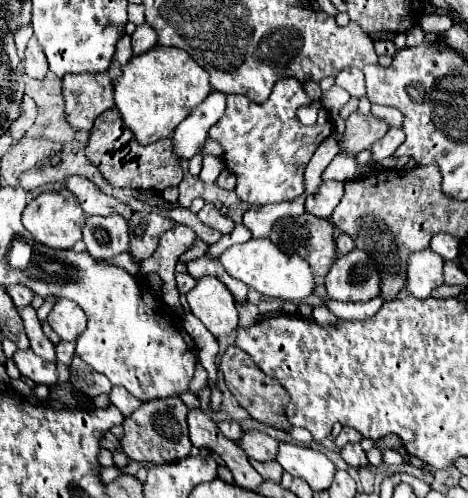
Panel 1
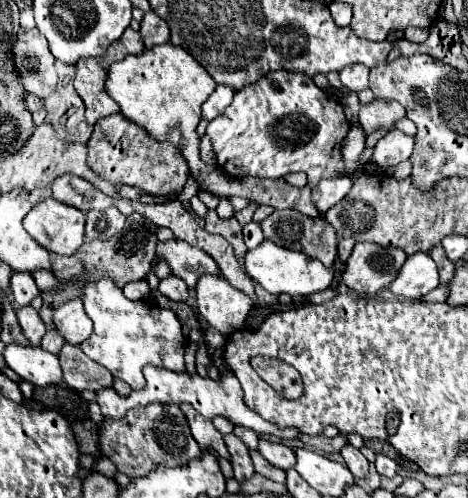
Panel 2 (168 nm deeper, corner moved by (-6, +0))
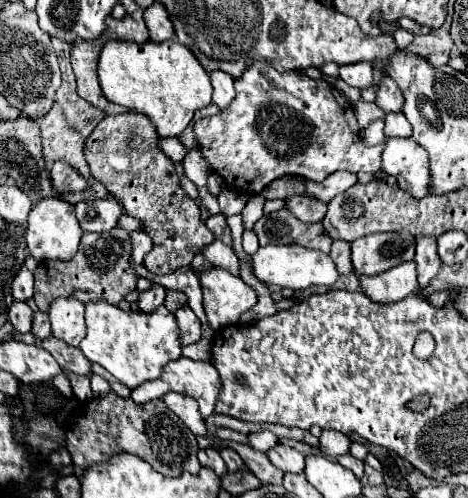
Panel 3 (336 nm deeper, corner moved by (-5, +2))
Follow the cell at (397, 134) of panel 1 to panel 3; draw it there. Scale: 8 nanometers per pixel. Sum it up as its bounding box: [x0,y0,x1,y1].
[383,137,431,199]

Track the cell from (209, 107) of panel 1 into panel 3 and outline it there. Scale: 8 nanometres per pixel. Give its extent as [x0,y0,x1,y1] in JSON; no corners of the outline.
[209,71,235,109]

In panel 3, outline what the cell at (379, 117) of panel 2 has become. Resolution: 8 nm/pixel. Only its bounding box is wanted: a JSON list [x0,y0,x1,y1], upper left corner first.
[377,77,403,113]

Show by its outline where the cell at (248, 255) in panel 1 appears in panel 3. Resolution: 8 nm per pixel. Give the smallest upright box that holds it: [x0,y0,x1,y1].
[253,245,339,289]

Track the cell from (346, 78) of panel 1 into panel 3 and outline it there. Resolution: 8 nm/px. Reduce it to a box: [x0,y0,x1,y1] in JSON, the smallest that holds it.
[339,63,373,89]

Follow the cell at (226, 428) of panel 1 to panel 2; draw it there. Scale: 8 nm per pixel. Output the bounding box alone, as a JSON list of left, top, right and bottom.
[224,433,256,481]

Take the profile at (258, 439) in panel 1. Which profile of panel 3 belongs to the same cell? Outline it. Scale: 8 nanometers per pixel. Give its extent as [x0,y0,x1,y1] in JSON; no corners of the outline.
[267,445,305,473]

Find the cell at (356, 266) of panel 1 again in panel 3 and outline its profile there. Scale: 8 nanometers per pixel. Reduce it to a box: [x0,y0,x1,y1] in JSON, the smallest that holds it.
[351,231,415,275]

